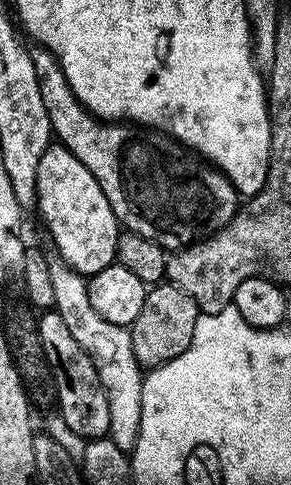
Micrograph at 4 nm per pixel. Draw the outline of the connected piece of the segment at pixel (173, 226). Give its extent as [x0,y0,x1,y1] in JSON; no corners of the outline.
[30,46,240,253]

